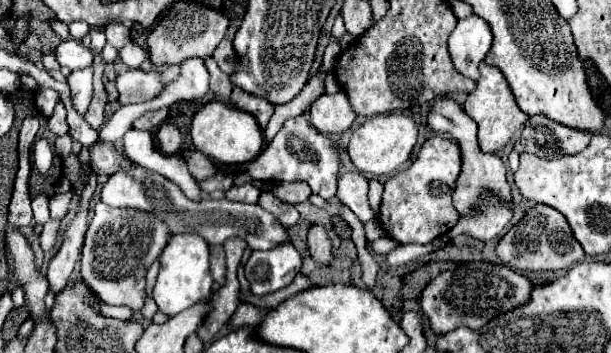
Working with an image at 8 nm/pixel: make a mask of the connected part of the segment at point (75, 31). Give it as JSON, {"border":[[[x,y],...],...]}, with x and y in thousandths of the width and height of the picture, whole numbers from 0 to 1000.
{"border":[[[124,59],[124,65],[115,65],[115,105],[118,110],[134,110],[134,105],[141,105],[144,93],[147,93],[147,76],[144,76],[144,65],[137,65],[137,59]]]}

